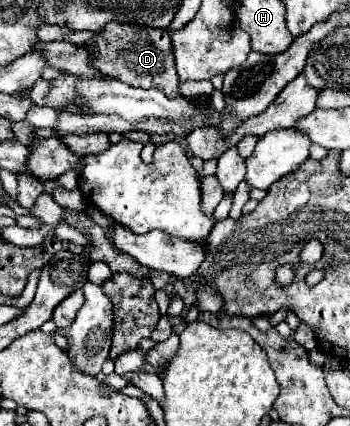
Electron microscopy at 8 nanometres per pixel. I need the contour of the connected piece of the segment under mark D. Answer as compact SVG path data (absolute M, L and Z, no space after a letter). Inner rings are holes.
M110 20L104 26L104 30L96 32L90 38L90 42L84 44L84 48L88 52L92 52L92 66L98 72L102 72L104 76L116 78L116 80L130 84L130 86L158 88L158 90L164 90L164 94L168 94L170 98L180 96L178 94L180 80L176 74L170 30Z

